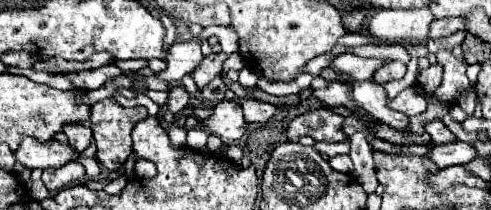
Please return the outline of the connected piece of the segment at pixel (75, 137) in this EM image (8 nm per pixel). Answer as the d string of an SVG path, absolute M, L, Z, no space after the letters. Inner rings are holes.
M66 125L64 133L66 133L66 137L68 137L70 147L72 147L76 153L82 153L82 151L94 141L92 131L90 131L88 125Z

